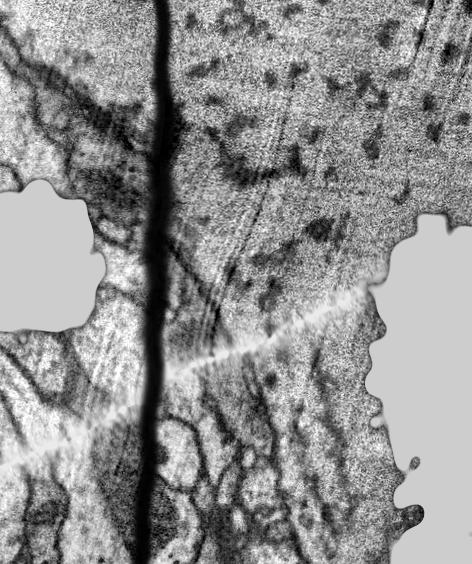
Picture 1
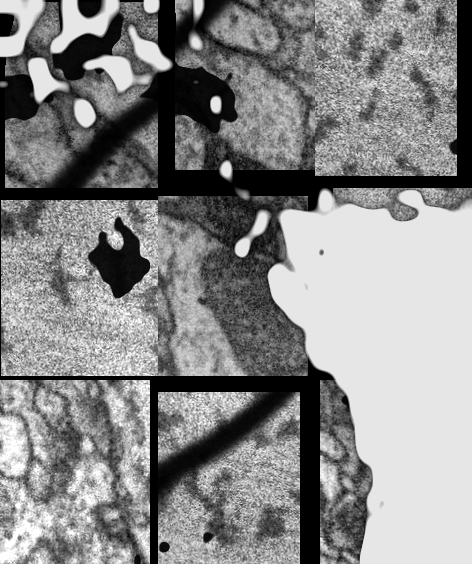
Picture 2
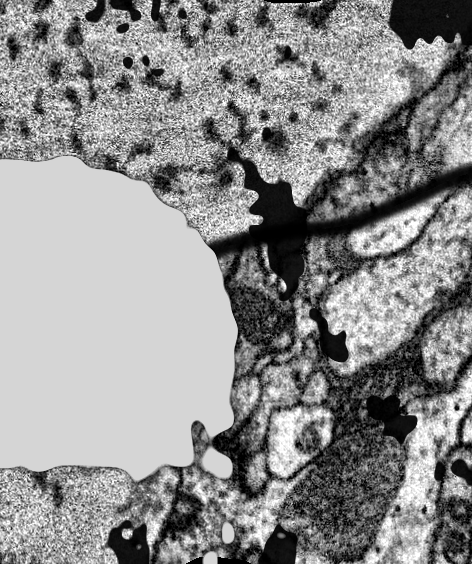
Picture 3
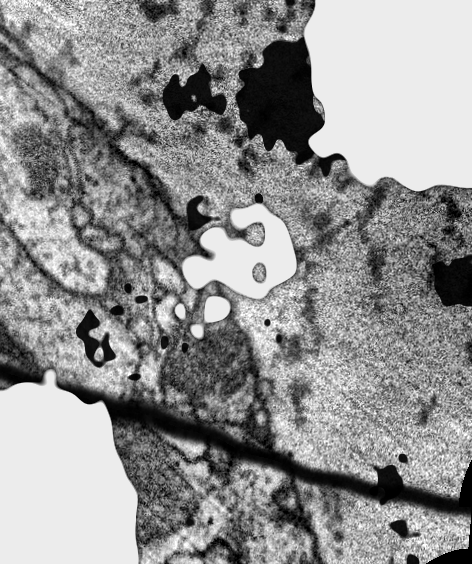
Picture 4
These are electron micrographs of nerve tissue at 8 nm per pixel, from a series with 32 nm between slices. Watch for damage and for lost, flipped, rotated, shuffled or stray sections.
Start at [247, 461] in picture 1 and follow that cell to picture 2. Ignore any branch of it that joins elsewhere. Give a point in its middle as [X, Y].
[85, 447]

